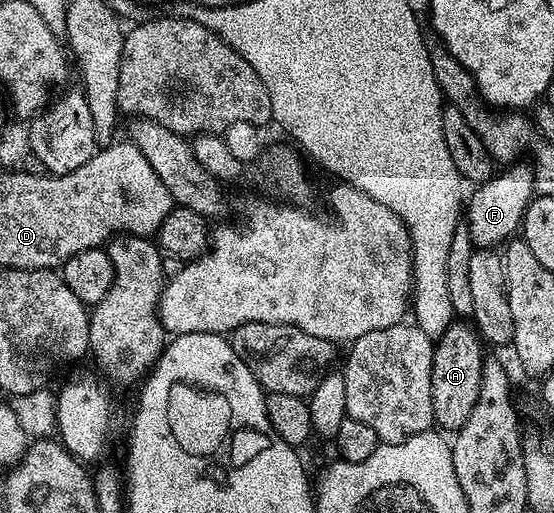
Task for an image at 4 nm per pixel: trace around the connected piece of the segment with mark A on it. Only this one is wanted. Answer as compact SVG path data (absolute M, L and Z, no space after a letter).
M456 319L451 322L445 335L434 342L434 347L431 394L435 425L443 431L458 431L465 427L469 415L473 415L473 407L477 407L477 395L481 395L485 342L474 324Z

